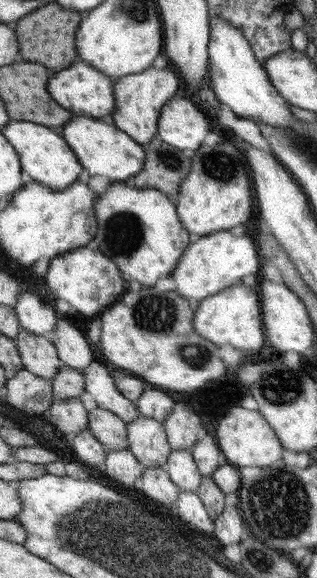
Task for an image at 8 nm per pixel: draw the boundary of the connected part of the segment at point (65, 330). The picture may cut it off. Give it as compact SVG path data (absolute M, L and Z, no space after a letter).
M59 315L56 328L49 335L64 365L73 369L87 370L93 362L93 351L85 335Z

